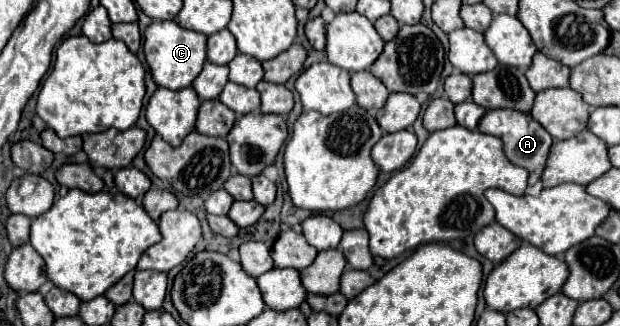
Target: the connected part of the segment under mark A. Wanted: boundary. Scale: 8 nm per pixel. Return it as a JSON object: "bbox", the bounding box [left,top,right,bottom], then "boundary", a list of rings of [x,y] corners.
{"bbox":[478,109,552,185],"boundary":[[[492,109],[492,111],[484,113],[484,117],[478,123],[478,129],[482,133],[496,135],[496,137],[500,137],[504,141],[506,157],[512,163],[528,169],[530,185],[534,185],[540,179],[540,175],[544,171],[544,165],[546,165],[548,151],[552,147],[552,137],[550,137],[550,133],[544,127],[540,127],[540,123],[536,123],[532,119],[532,115],[522,113],[522,111],[512,111],[512,109]]]}

